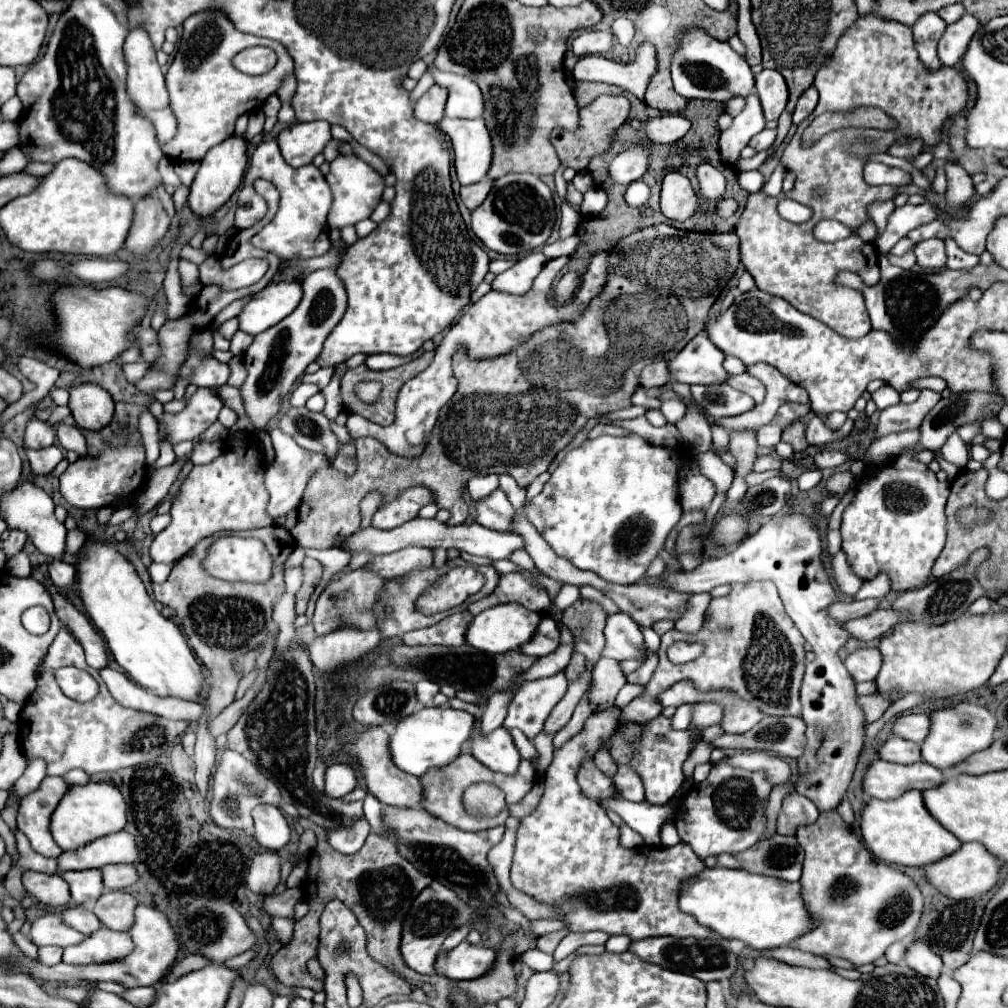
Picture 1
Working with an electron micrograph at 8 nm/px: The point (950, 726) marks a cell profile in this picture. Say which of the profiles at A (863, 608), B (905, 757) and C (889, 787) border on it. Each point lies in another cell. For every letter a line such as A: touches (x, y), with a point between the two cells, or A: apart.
A: apart
B: touches (919, 752)
C: touches (932, 765)

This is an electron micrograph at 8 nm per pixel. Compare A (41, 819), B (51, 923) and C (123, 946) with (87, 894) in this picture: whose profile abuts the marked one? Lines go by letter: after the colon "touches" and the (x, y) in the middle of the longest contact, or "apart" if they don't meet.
A: apart
B: apart
C: apart

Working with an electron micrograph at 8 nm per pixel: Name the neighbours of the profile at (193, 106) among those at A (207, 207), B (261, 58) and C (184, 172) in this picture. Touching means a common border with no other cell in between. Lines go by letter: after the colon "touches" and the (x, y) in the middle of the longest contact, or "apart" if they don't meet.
A: touches (214, 146)
B: touches (253, 46)
C: touches (187, 160)

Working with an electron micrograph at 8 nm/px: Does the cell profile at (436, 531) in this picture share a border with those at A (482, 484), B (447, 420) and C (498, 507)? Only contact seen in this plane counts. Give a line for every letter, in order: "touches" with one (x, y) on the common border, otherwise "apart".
A: apart
B: touches (348, 535)
C: touches (489, 528)

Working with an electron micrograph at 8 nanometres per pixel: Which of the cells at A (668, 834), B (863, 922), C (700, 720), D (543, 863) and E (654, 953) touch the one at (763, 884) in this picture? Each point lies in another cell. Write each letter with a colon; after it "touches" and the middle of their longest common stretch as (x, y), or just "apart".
A: apart
B: touches (808, 914)
C: apart
D: touches (687, 912)
E: touches (721, 936)

